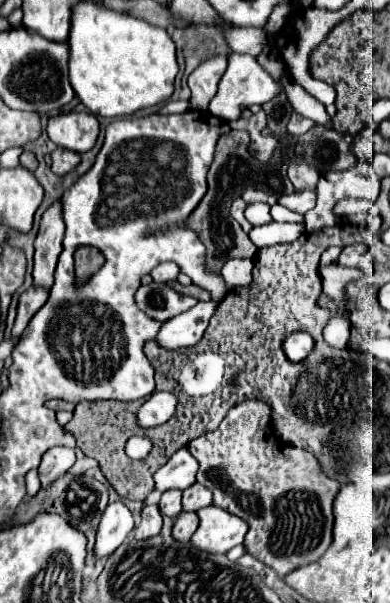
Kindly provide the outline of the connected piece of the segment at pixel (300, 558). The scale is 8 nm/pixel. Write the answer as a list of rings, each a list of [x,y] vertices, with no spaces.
[[[253,399],[235,405],[215,431],[193,439],[187,447],[199,463],[197,483],[213,493],[213,503],[249,523],[249,533],[243,543],[247,553],[275,569],[279,577],[323,557],[331,543],[333,501],[339,491],[339,483],[321,471],[319,461],[309,451],[281,443],[275,437],[271,427],[271,407],[267,403]]]

